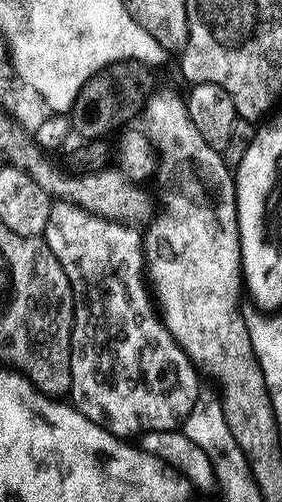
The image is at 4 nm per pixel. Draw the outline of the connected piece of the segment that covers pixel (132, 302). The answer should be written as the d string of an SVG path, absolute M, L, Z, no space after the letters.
M57 201L49 208L47 225L43 232L45 243L55 253L59 265L63 265L63 273L67 273L67 281L71 281L73 290L73 332L71 333L71 385L69 395L71 396L72 406L83 412L91 421L95 421L100 427L105 427L115 436L134 437L140 436L146 431L171 432L178 430L184 424L185 419L191 413L191 409L198 402L197 394L201 391L201 383L197 380L199 371L191 362L189 355L176 342L171 341L172 333L166 326L164 318L160 314L149 315L149 307L154 303L151 298L150 288L147 286L147 279L143 272L147 264L143 254L143 239L140 234L136 235L132 226L124 223L115 223L112 220L100 219L97 216L85 212L73 203Z

